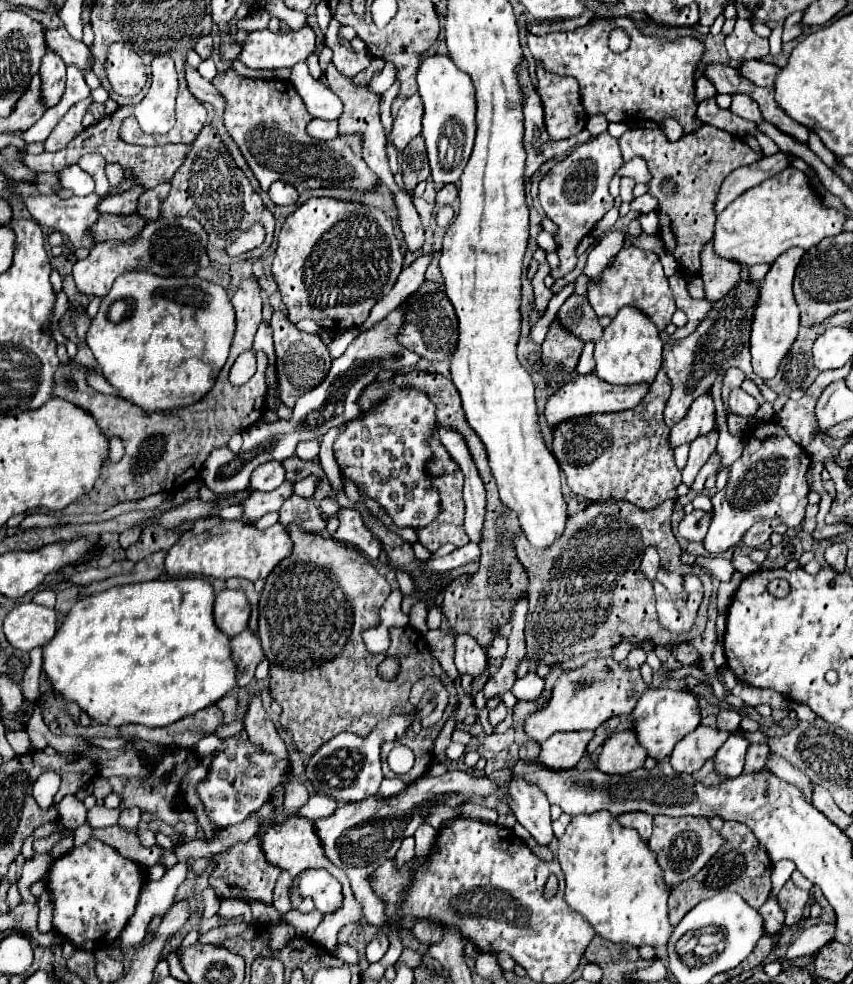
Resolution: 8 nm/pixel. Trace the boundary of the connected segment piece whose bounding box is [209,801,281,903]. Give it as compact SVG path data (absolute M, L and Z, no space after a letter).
M271 801L263 803L263 807L257 811L257 813L251 813L249 817L259 817L259 819L265 819L261 821L261 829L257 831L255 837L251 837L247 843L235 843L233 847L229 847L229 851L225 849L223 855L215 855L213 863L213 873L209 877L209 883L215 887L217 895L221 899L227 899L227 897L237 897L237 899L243 899L243 901L251 901L251 899L259 899L263 903L271 903L271 895L273 895L273 887L275 887L275 881L279 877L279 869L275 865L269 865L265 853L263 853L263 847L261 847L261 835L265 833L265 829L273 827L275 821L271 819L273 815L273 805Z

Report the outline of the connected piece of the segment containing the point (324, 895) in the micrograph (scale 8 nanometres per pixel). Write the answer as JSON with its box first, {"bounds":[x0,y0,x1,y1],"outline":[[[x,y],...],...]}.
{"bounds":[297,869,341,913],"outline":[[[325,869],[303,871],[297,879],[301,897],[311,897],[321,913],[329,913],[341,905],[341,883]]]}

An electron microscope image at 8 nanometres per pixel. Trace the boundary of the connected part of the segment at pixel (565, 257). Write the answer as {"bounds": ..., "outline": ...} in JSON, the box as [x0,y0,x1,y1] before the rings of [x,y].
{"bounds":[539,131,623,279],"outline":[[[605,131],[599,137],[575,147],[571,157],[557,163],[541,179],[541,183],[539,183],[541,207],[543,207],[545,215],[559,227],[555,241],[557,241],[557,255],[561,259],[561,265],[557,269],[551,269],[551,275],[555,279],[573,271],[573,267],[577,263],[577,257],[575,257],[577,243],[587,233],[591,233],[595,223],[613,207],[609,183],[621,167],[623,167],[623,157],[619,151],[619,139],[615,139],[613,135],[609,135],[609,131]]]}

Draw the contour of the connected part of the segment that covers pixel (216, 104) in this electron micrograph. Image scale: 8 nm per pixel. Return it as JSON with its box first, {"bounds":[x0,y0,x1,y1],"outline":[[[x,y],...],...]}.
{"bounds":[187,65,227,117],"outline":[[[187,65],[187,83],[189,83],[189,89],[193,91],[193,95],[201,101],[201,103],[211,103],[213,105],[213,109],[215,109],[215,113],[217,113],[217,117],[223,117],[223,113],[225,113],[225,107],[227,107],[227,101],[225,101],[225,97],[213,87],[213,83],[211,81],[207,81],[207,79],[203,79],[195,69],[191,69],[189,65]]]}

